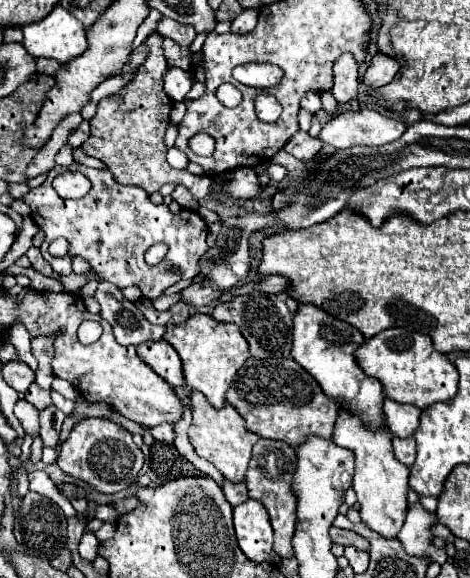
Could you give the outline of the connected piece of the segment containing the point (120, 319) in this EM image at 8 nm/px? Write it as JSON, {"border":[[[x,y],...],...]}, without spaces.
{"border":[[[99,282],[95,298],[101,304],[101,316],[113,326],[119,344],[141,346],[145,342],[157,342],[163,338],[165,326],[151,324],[133,302],[125,300],[115,284]]]}

